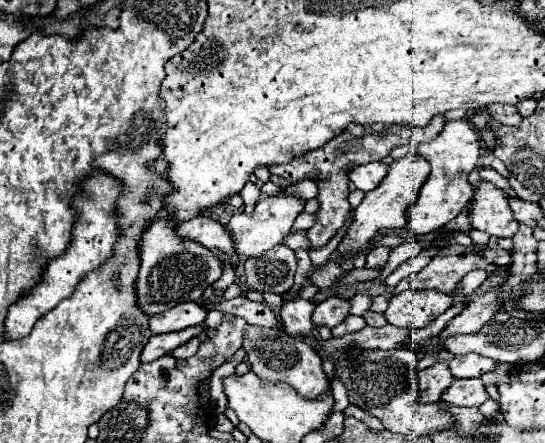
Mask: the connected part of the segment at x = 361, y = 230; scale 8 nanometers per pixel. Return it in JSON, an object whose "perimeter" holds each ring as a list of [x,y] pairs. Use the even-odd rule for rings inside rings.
{"perimeter":[[[411,151],[405,157],[393,161],[389,165],[389,173],[381,181],[381,185],[375,187],[373,191],[365,193],[361,205],[355,209],[355,219],[353,219],[353,223],[349,227],[349,233],[341,241],[337,253],[341,257],[343,255],[355,255],[357,251],[369,247],[369,243],[373,241],[373,237],[375,237],[375,233],[379,229],[400,229],[405,227],[405,223],[407,223],[407,207],[415,201],[415,197],[417,197],[419,189],[423,187],[423,183],[427,181],[429,173],[431,173],[431,165],[417,151]]]}

